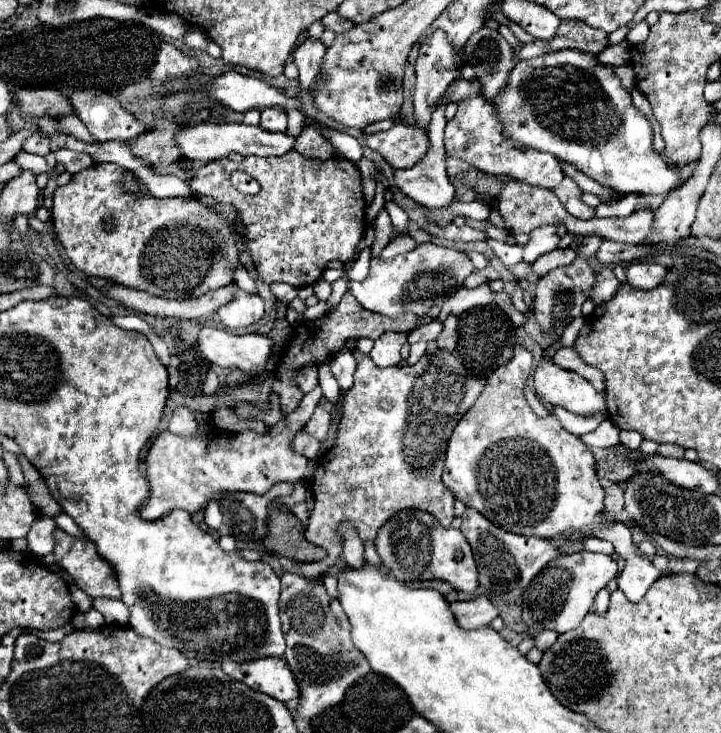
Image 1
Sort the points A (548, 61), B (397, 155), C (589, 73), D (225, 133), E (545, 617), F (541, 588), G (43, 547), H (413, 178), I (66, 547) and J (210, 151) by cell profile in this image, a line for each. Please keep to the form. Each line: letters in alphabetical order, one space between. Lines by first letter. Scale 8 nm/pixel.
A C
B
D J
E F
G
H
I

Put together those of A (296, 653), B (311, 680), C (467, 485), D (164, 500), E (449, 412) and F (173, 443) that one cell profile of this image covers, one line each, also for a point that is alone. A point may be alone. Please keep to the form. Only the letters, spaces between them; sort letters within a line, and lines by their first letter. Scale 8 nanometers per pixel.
A B
C
D F
E

